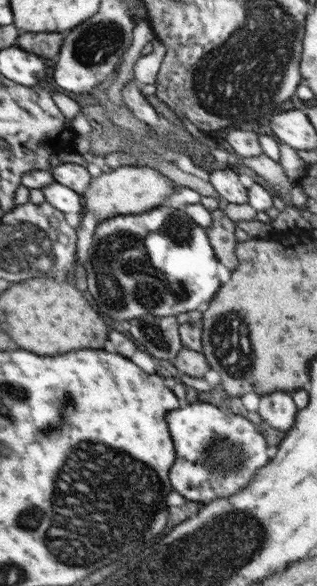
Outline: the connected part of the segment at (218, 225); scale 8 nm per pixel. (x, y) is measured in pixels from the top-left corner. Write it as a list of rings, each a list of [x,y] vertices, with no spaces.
[[[221,209],[210,211],[212,223],[207,228],[209,242],[213,247],[214,253],[221,264],[229,270],[237,268],[237,255],[235,252],[236,244],[234,223]]]

